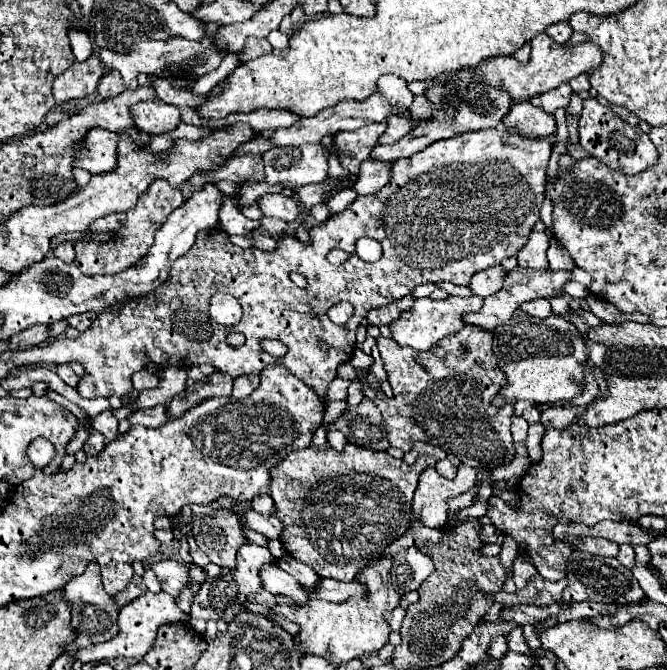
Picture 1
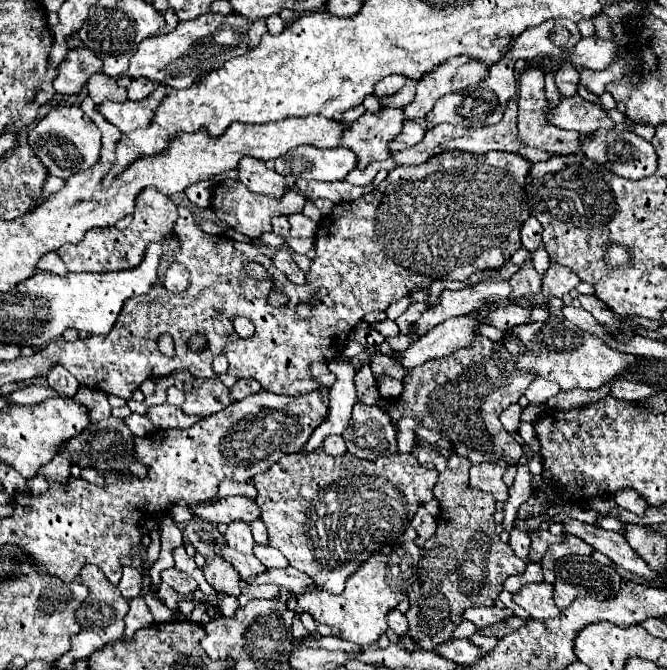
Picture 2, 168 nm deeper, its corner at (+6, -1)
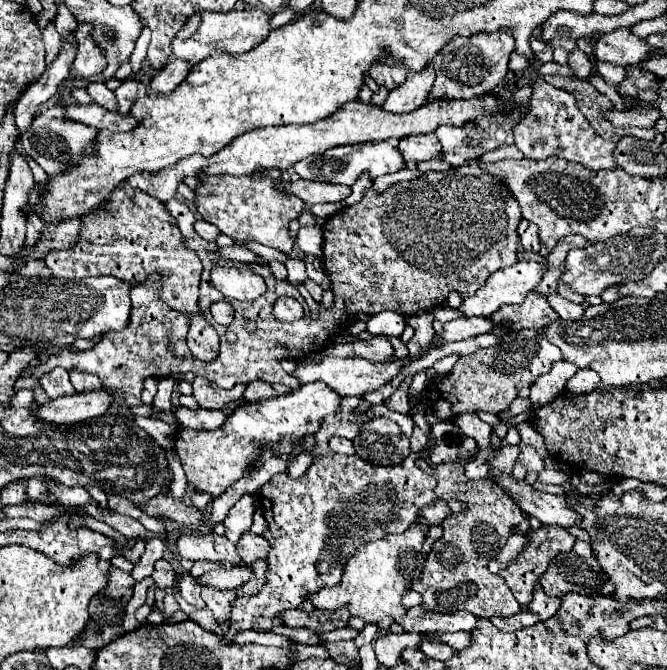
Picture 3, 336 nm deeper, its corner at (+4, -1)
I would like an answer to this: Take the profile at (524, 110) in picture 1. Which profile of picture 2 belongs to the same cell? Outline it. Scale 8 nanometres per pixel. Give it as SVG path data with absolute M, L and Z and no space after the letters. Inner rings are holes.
M578 94L562 98L562 102L554 110L550 110L550 122L554 122L554 126L576 130L580 134L592 134L600 128L614 128L614 122L600 106L584 100Z

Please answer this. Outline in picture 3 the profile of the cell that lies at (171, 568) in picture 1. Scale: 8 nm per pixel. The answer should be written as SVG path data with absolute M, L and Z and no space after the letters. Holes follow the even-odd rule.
M188 572L180 574L178 586L180 586L182 598L184 598L188 604L198 606L198 608L204 608L204 600L202 600L202 596L200 596L200 584L196 582L196 578L194 578L192 574L188 574Z

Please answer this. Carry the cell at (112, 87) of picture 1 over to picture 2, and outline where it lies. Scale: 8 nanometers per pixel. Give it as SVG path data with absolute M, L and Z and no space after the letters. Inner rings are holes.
M94 74L88 80L88 94L90 98L100 104L104 100L112 100L112 102L126 102L126 90L120 88L116 84L114 78L106 76L106 74Z

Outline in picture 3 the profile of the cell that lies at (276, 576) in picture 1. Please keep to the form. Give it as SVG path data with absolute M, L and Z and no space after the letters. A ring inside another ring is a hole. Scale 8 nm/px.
M214 532L202 536L180 536L178 554L188 560L212 560L242 566L242 558L236 554L236 546L226 536L218 536Z

